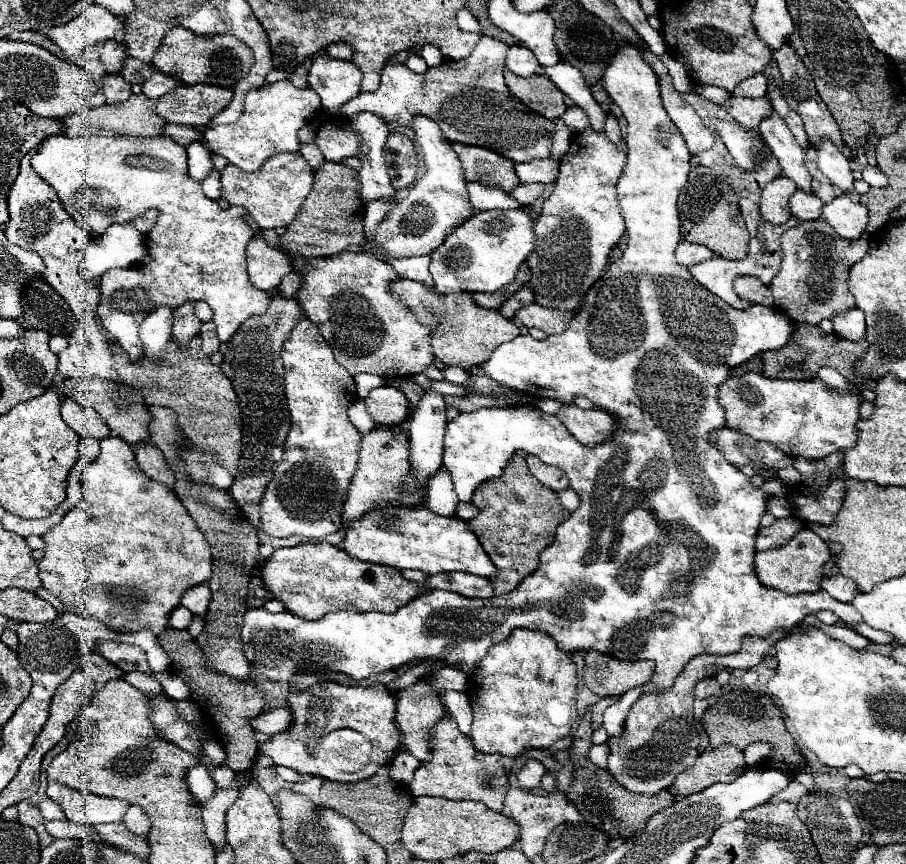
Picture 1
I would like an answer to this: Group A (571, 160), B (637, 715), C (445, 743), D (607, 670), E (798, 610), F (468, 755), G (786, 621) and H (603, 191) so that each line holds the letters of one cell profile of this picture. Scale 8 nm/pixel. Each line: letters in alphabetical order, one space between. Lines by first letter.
A H
B
C F
D
E G

